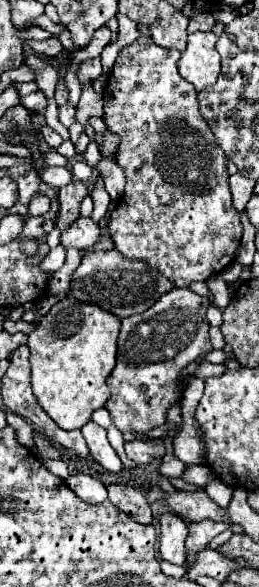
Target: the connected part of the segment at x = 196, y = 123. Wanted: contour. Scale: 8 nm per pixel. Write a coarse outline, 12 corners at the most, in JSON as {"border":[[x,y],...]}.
{"border":[[140,36],[104,92],[116,248],[176,286],[242,238],[224,150]]}

